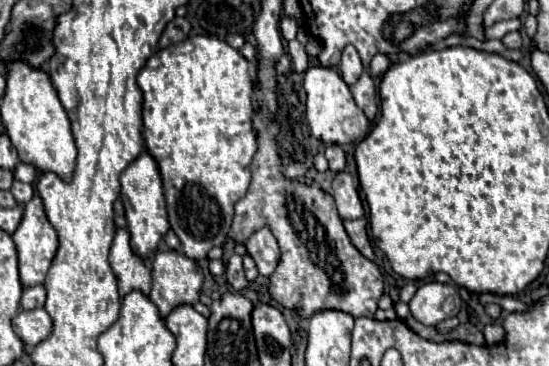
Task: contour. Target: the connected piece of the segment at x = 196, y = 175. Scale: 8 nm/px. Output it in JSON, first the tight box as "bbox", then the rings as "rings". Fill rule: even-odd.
{"bbox":[137,35,257,261],"rings":[[[195,35],[187,43],[193,43],[193,45],[185,45],[185,49],[181,45],[179,49],[183,53],[177,53],[175,47],[173,47],[173,49],[161,49],[155,55],[151,55],[147,65],[141,69],[141,81],[139,81],[139,75],[137,75],[137,83],[139,83],[139,87],[141,87],[143,95],[145,95],[143,97],[143,133],[145,133],[145,143],[147,143],[149,153],[157,159],[157,165],[159,165],[159,171],[161,171],[161,177],[163,177],[169,225],[177,233],[177,237],[179,237],[179,241],[183,245],[183,253],[189,259],[197,261],[197,259],[207,259],[209,249],[213,249],[215,245],[223,245],[227,241],[227,233],[229,233],[229,227],[231,227],[231,221],[233,221],[233,205],[247,193],[247,187],[251,183],[249,165],[251,165],[251,159],[253,159],[253,155],[257,151],[257,137],[253,133],[253,123],[251,123],[251,117],[253,117],[253,79],[251,79],[251,65],[249,65],[249,61],[237,49],[229,47],[225,41],[221,41],[217,37]]]}

